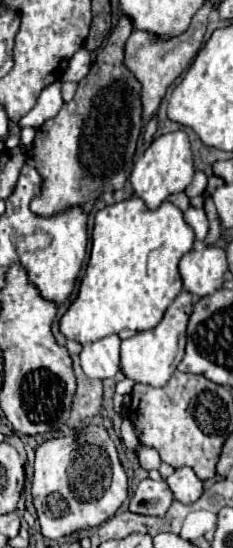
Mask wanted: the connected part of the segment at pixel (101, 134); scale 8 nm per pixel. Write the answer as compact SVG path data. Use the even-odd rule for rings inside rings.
M127 16L119 18L119 24L111 32L107 46L99 52L95 64L91 66L91 72L79 82L79 88L75 92L75 98L63 106L63 110L47 120L41 128L37 128L33 148L27 152L26 163L33 166L43 182L41 192L31 200L29 208L35 216L51 218L59 212L65 212L75 206L87 206L93 200L99 200L105 192L121 190L127 174L133 166L133 154L135 144L141 132L141 104L139 104L139 82L131 80L131 72L123 68L123 40L133 32L133 24Z

